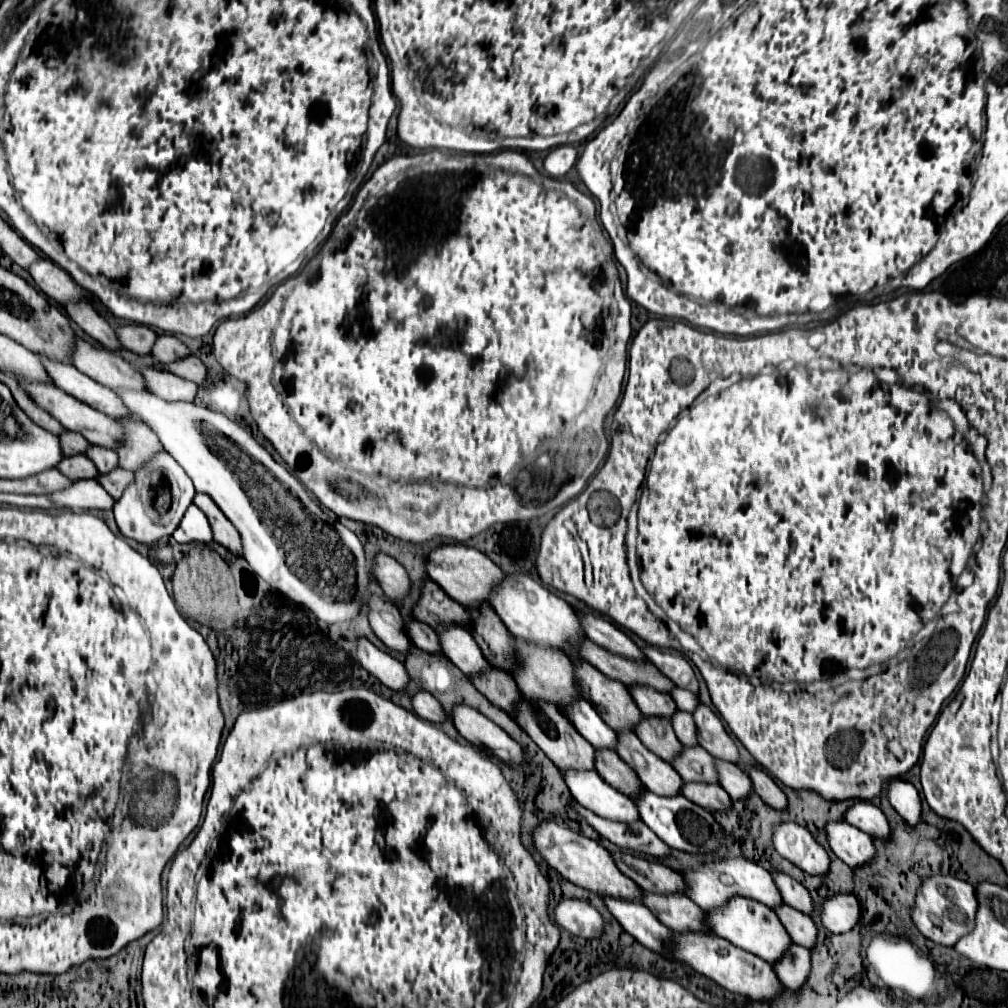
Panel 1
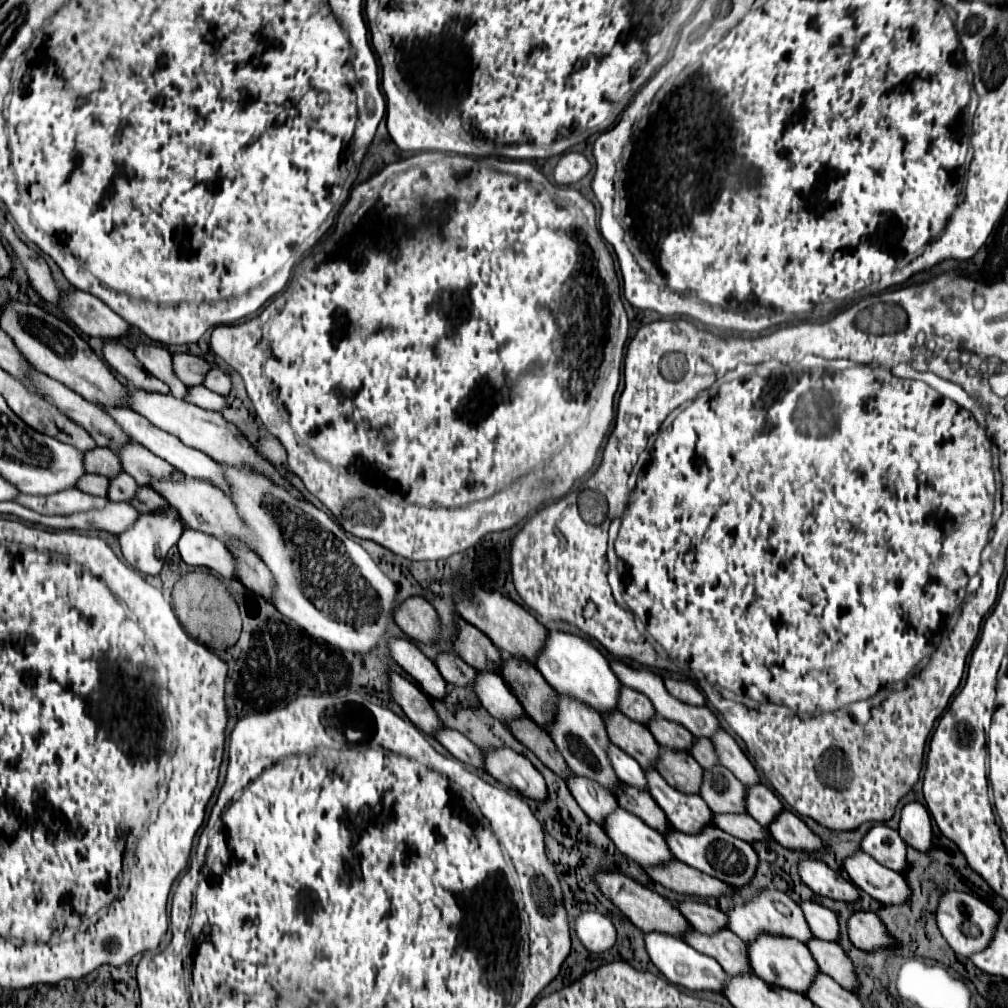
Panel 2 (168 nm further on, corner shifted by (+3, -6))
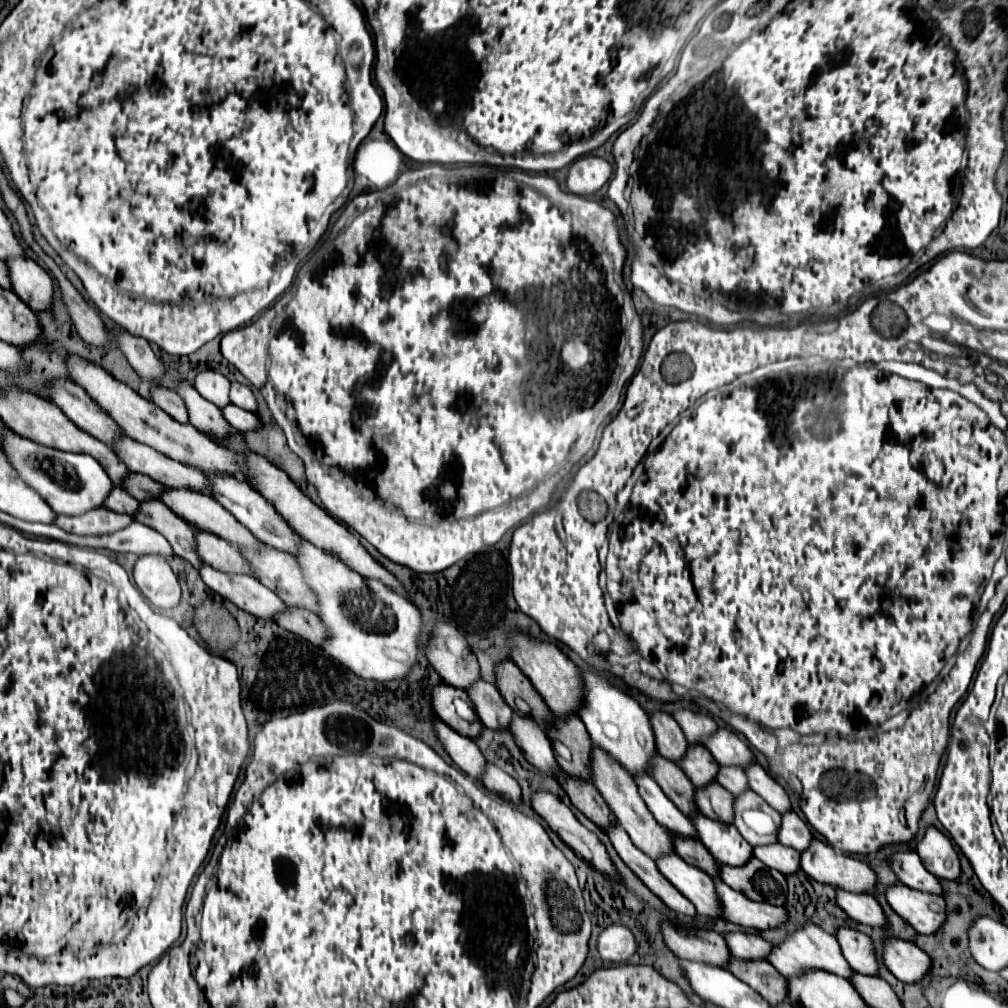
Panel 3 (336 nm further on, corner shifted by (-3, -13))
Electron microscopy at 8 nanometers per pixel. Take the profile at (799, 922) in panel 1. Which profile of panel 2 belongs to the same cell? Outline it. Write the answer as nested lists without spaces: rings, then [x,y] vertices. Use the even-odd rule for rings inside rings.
[[[814,937],[808,941],[806,947],[814,955],[814,961],[818,963],[820,971],[826,971],[832,979],[840,981],[840,985],[846,987],[848,991],[854,989],[854,983],[856,983],[854,967],[838,943],[830,943],[830,941],[822,941]]]

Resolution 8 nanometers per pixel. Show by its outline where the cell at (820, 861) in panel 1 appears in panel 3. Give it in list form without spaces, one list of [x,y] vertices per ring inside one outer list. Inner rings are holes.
[[[836,890],[836,900],[838,900],[838,906],[852,920],[866,926],[874,926],[874,928],[888,928],[888,918],[874,896]]]

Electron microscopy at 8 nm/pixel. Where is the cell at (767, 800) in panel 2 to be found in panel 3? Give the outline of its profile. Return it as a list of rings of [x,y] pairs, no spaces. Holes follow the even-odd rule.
[[[794,812],[782,814],[782,826],[780,826],[778,842],[794,848],[798,852],[804,852],[804,850],[808,850],[812,838],[814,836],[812,836],[808,824],[798,814],[794,814]]]

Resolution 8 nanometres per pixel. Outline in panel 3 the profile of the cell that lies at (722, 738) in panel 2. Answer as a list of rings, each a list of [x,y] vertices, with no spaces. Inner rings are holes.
[[[754,764],[752,768],[748,766],[746,774],[748,774],[750,788],[758,796],[762,796],[774,810],[778,810],[780,814],[792,810],[792,804],[790,804],[790,798],[788,798],[786,790],[760,764]]]

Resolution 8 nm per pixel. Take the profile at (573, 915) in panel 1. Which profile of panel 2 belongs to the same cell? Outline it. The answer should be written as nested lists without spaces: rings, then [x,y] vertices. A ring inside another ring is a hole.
[[[584,911],[574,919],[574,931],[582,945],[592,953],[604,953],[616,943],[612,921],[596,911]]]

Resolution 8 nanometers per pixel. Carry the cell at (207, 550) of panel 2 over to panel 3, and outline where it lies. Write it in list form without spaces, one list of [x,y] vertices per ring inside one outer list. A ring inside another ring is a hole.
[[[202,564],[200,576],[206,582],[206,586],[212,588],[216,594],[220,594],[224,600],[230,600],[240,610],[256,618],[274,620],[274,616],[284,612],[286,608],[286,604],[272,590],[260,584],[256,578],[224,574],[224,572],[212,570],[212,566],[208,564]]]

